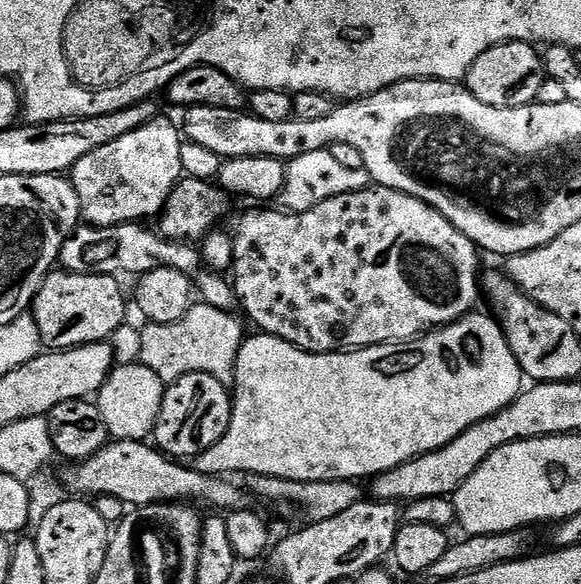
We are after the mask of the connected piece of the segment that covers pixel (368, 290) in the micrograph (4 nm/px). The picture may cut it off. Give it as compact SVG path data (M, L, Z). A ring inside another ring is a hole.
M369 186L350 194L338 194L338 198L330 198L314 206L314 210L305 212L285 212L275 207L272 209L272 206L261 208L264 209L254 213L252 221L248 224L248 237L245 238L244 244L242 242L236 244L234 265L236 296L240 299L243 315L245 317L248 315L260 327L257 329L261 333L282 338L304 352L351 352L353 348L369 348L375 344L394 344L415 340L425 332L443 328L445 324L452 324L463 316L469 315L475 309L472 307L475 306L476 299L481 299L481 253L474 241L466 238L466 234L459 232L437 208L431 208L429 204L410 194L393 188Z

